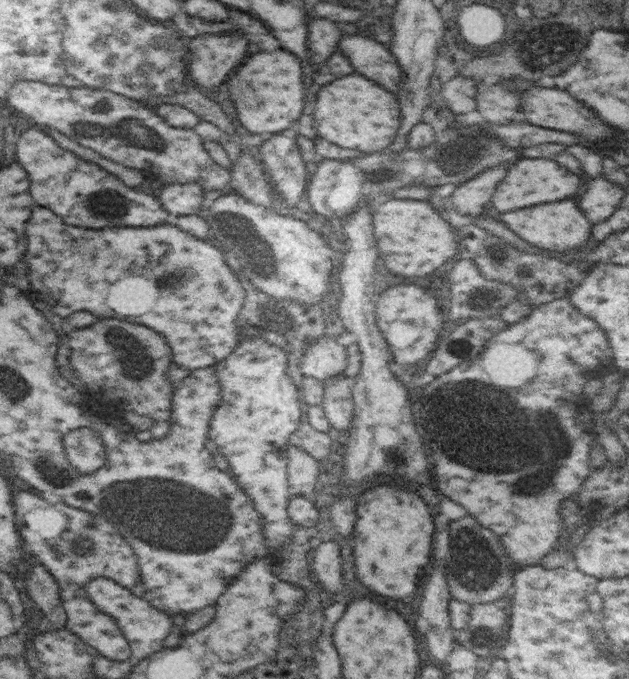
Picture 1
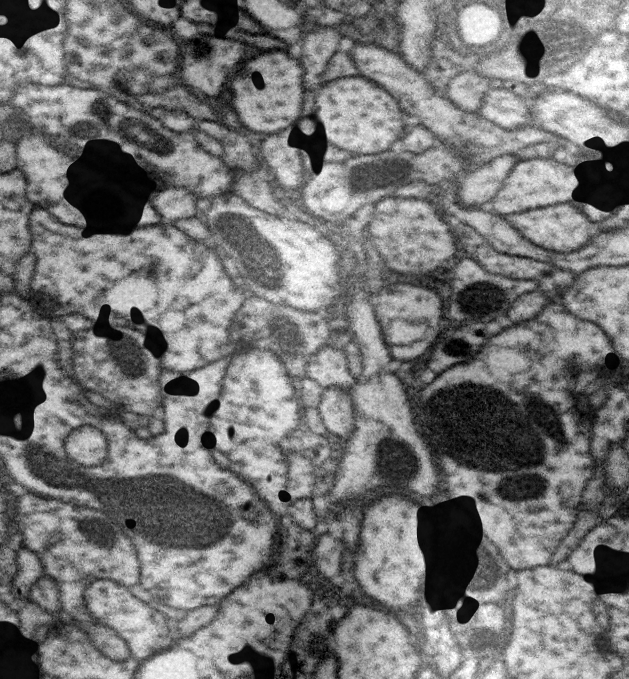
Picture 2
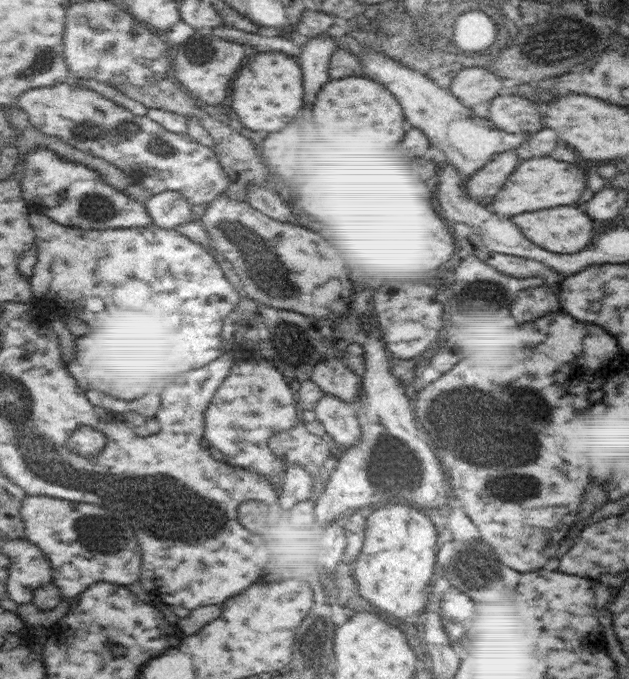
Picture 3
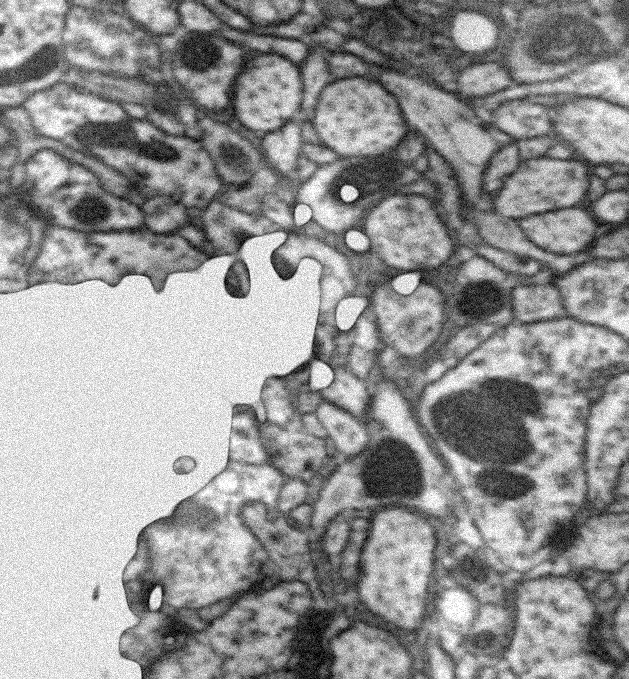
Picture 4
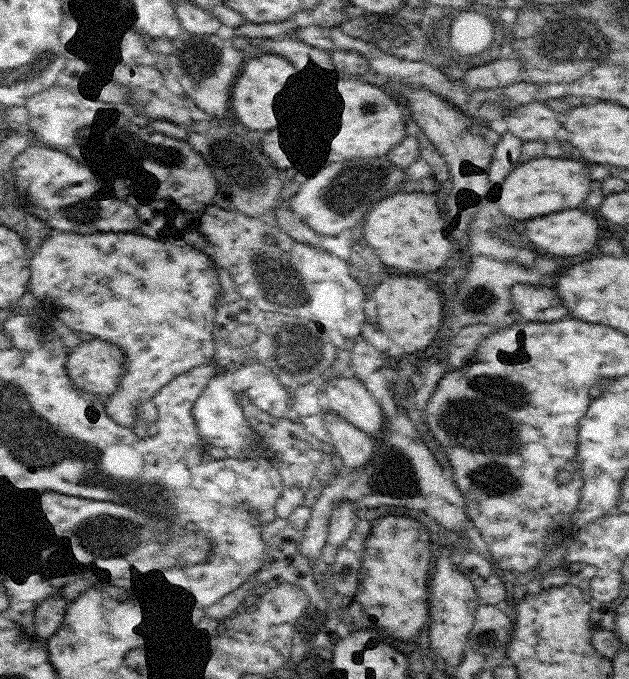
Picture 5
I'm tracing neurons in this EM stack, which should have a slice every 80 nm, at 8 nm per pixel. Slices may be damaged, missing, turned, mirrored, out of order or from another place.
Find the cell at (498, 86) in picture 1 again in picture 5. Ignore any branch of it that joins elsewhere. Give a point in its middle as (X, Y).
(534, 122)

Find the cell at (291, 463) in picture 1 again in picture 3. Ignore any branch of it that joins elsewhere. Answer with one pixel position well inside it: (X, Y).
(298, 486)

